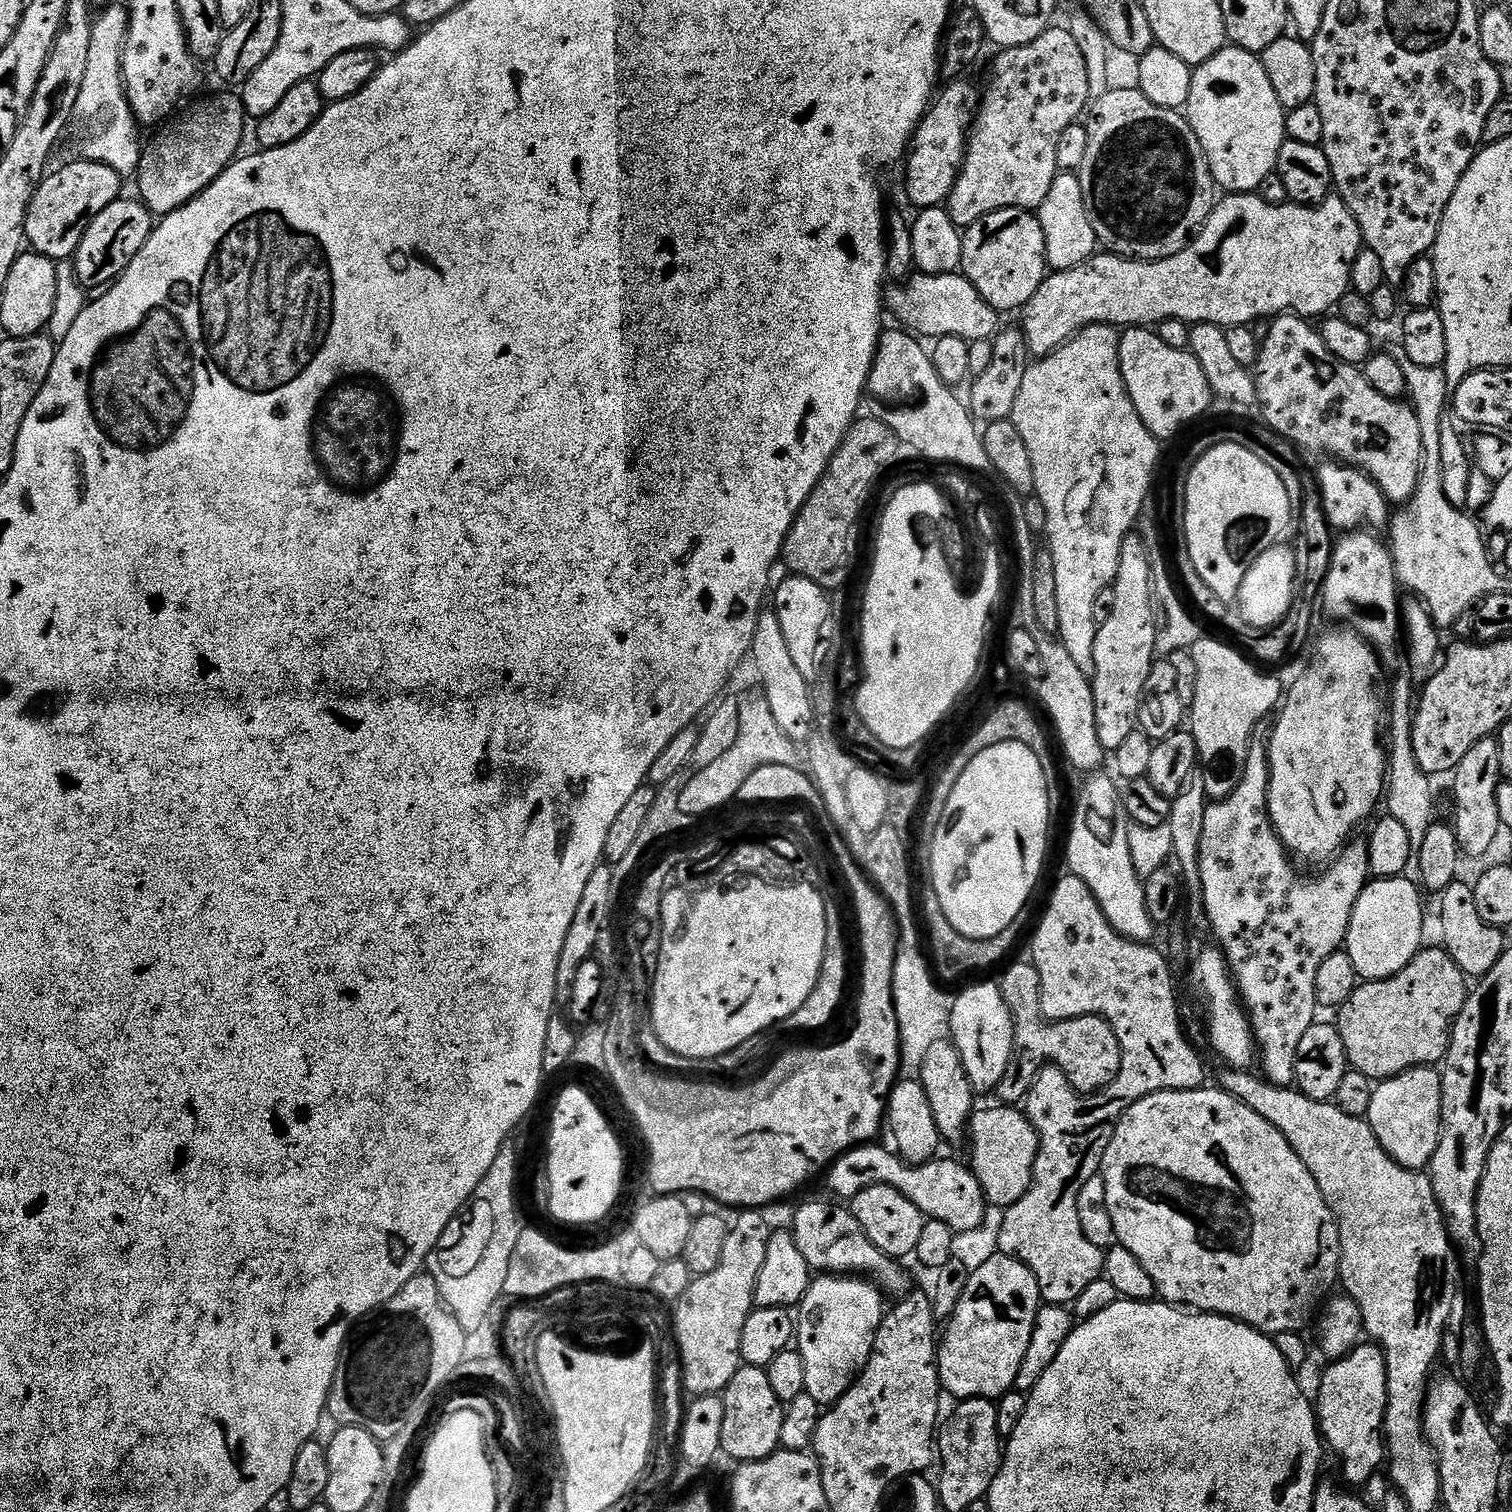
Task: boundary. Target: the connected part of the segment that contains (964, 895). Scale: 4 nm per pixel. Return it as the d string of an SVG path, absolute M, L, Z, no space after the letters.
M1002 742L998 746L990 746L990 750L982 750L978 758L962 770L954 790L950 790L950 798L946 802L946 810L942 810L942 818L936 827L934 838L930 842L932 848L932 880L930 887L938 894L938 902L942 902L942 910L946 918L950 918L950 926L966 938L994 938L994 934L1002 934L1006 926L1017 923L1021 918L1020 911L1028 904L1028 899L1032 896L1032 891L1036 888L1036 883L1040 880L1040 875L1044 872L1044 859L1048 856L1048 787L1046 786L1046 774L1042 774L1042 762L1038 762L1038 754L1030 750L1030 746L1019 744L1018 742Z

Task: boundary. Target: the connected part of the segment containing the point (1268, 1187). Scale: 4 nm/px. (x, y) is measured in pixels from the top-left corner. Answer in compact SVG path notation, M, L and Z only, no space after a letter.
M1208 1087L1166 1088L1161 1092L1152 1092L1129 1104L1123 1116L1117 1120L1102 1161L1104 1204L1108 1207L1108 1220L1116 1235L1115 1243L1130 1250L1130 1254L1142 1262L1146 1274L1150 1274L1156 1284L1157 1293L1173 1306L1187 1306L1192 1310L1233 1316L1259 1332L1269 1334L1303 1329L1304 1319L1311 1314L1312 1307L1321 1303L1320 1295L1330 1291L1332 1283L1335 1285L1340 1275L1340 1235L1336 1219L1326 1198L1322 1198L1322 1190L1318 1190L1318 1182L1314 1182L1314 1174L1306 1170L1306 1162L1294 1154L1284 1135L1273 1124L1266 1122L1262 1114L1250 1110L1250 1106L1223 1088Z

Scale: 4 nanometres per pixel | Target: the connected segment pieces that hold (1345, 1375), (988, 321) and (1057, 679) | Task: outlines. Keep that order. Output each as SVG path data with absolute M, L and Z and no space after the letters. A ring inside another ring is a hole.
M1360 1342L1356 1344L1354 1348L1347 1355L1340 1357L1335 1362L1329 1363L1324 1369L1321 1380L1321 1390L1318 1391L1318 1396L1314 1401L1314 1407L1316 1410L1316 1422L1318 1425L1318 1431L1322 1437L1323 1443L1327 1445L1334 1455L1340 1459L1340 1468L1344 1471L1343 1483L1348 1486L1356 1486L1352 1484L1364 1484L1376 1471L1381 1471L1382 1465L1386 1460L1386 1444L1382 1439L1382 1429L1384 1427L1384 1411L1388 1405L1388 1391L1386 1390L1386 1358L1384 1357L1384 1352L1381 1350L1380 1345L1375 1342Z
M951 272L941 276L913 274L907 280L889 287L886 292L886 308L901 320L908 332L917 337L939 338L956 335L966 341L992 340L1002 327L1001 313L982 298L962 274ZM896 287L896 288L892 288Z
M1044 634L1038 639L1038 654L1042 654L1042 675L1039 677L1040 700L1056 727L1056 736L1068 755L1068 760L1076 768L1096 770L1106 759L1104 747L1098 742L1098 726L1094 710L1094 694L1089 673L1078 670L1074 658L1066 651L1066 646L1058 638Z

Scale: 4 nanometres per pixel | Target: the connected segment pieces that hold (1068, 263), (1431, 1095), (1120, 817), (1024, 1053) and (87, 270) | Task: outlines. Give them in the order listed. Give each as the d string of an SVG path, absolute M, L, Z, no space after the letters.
M1061 171L1050 186L1050 194L1038 209L1042 234L1046 238L1046 264L1055 271L1070 270L1086 262L1098 248L1094 226L1086 214L1086 202L1082 198L1082 182L1076 172Z
M1432 1066L1407 1068L1388 1080L1379 1081L1373 1087L1370 1110L1367 1114L1368 1125L1374 1130L1378 1142L1399 1164L1407 1168L1424 1170L1431 1165L1432 1155L1440 1141L1440 1115L1442 1114L1442 1082L1440 1072Z
M1100 774L1089 775L1092 777L1085 782L1076 800L1076 813L1072 816L1072 829L1068 832L1067 871L1086 882L1116 932L1122 933L1127 940L1148 942L1153 939L1154 925L1146 908L1143 879L1130 854L1127 838L1129 821L1122 803L1122 792L1111 775L1096 775Z
M1028 958L1014 960L998 977L1000 993L1012 1015L1014 1038L1010 1062L994 1089L994 1096L997 1096L995 1099L1009 1106L1027 1101L1036 1075L1049 1062L1062 1069L1081 1090L1096 1090L1112 1082L1122 1066L1122 1046L1112 1023L1095 1014L1070 1016L1067 1020L1049 1019L1040 1005L1040 979L1035 964Z
M121 198L106 206L106 210L102 210L102 214L90 222L74 257L76 277L80 279L80 285L85 290L103 289L111 285L116 277L128 269L130 262L134 262L138 250L146 246L153 227L154 217L139 199Z

